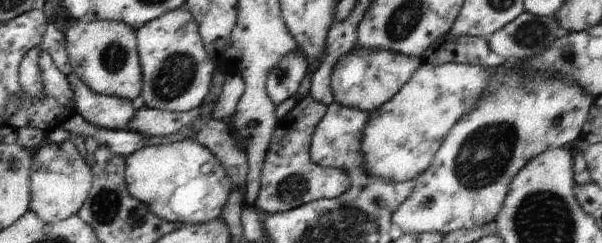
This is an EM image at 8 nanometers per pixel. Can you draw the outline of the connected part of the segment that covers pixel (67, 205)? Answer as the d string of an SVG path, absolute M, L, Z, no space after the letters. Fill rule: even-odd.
M70 141L60 142L59 144L50 142L42 148L34 149L34 158L32 158L32 166L30 166L30 206L28 206L28 209L36 212L40 216L40 220L49 224L55 224L77 215L92 189L91 168L84 160L85 158L80 156L80 152ZM60 154L70 154L70 158L66 162L70 162L72 174L48 170L48 166Z

